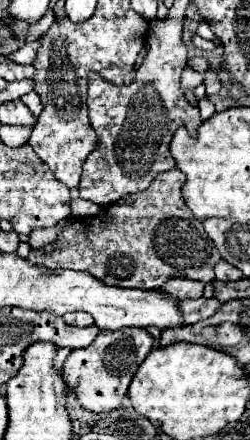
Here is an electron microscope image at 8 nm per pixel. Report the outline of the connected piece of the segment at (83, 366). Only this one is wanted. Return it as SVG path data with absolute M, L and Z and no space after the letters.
M121 329L121 331L101 331L97 339L85 347L75 349L65 359L61 375L69 385L69 391L79 399L81 407L93 413L109 413L121 407L123 397L127 395L129 383L143 363L143 359L153 349L153 337L145 329Z

